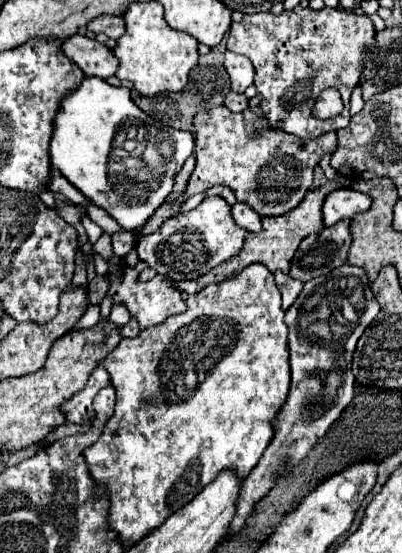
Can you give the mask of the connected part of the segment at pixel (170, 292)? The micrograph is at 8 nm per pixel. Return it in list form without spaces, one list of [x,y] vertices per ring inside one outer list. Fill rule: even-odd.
[[[121,267],[119,275],[111,275],[111,289],[109,289],[109,295],[115,299],[115,303],[123,303],[129,311],[131,311],[131,317],[135,317],[139,321],[139,327],[141,329],[147,329],[147,327],[155,327],[159,323],[163,323],[169,315],[175,315],[175,313],[181,313],[185,311],[185,301],[181,299],[181,293],[177,291],[177,287],[167,281],[167,277],[159,277],[155,275],[151,281],[137,281],[137,271],[133,267]]]

